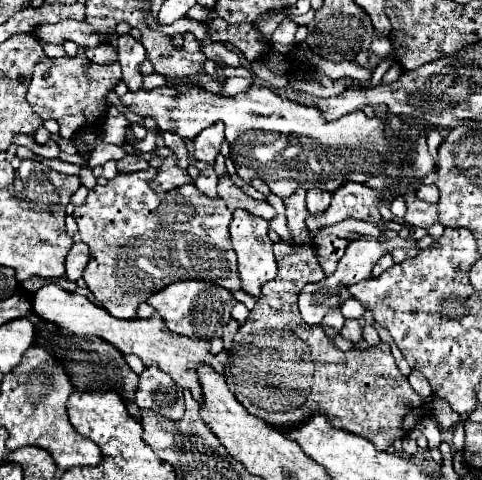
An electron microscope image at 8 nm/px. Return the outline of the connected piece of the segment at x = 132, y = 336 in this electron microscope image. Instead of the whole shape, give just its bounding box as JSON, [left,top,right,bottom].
[32,283,228,401]

